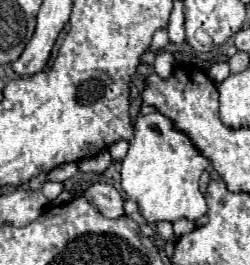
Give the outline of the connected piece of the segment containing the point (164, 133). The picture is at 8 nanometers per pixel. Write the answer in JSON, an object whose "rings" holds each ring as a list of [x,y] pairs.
{"rings":[[[152,112],[138,116],[134,124],[134,138],[130,140],[128,154],[122,160],[122,190],[138,204],[138,210],[148,224],[162,220],[176,222],[180,218],[198,220],[208,210],[206,200],[198,190],[200,174],[208,166],[208,158],[200,154],[192,140],[178,130],[168,116]]]}

